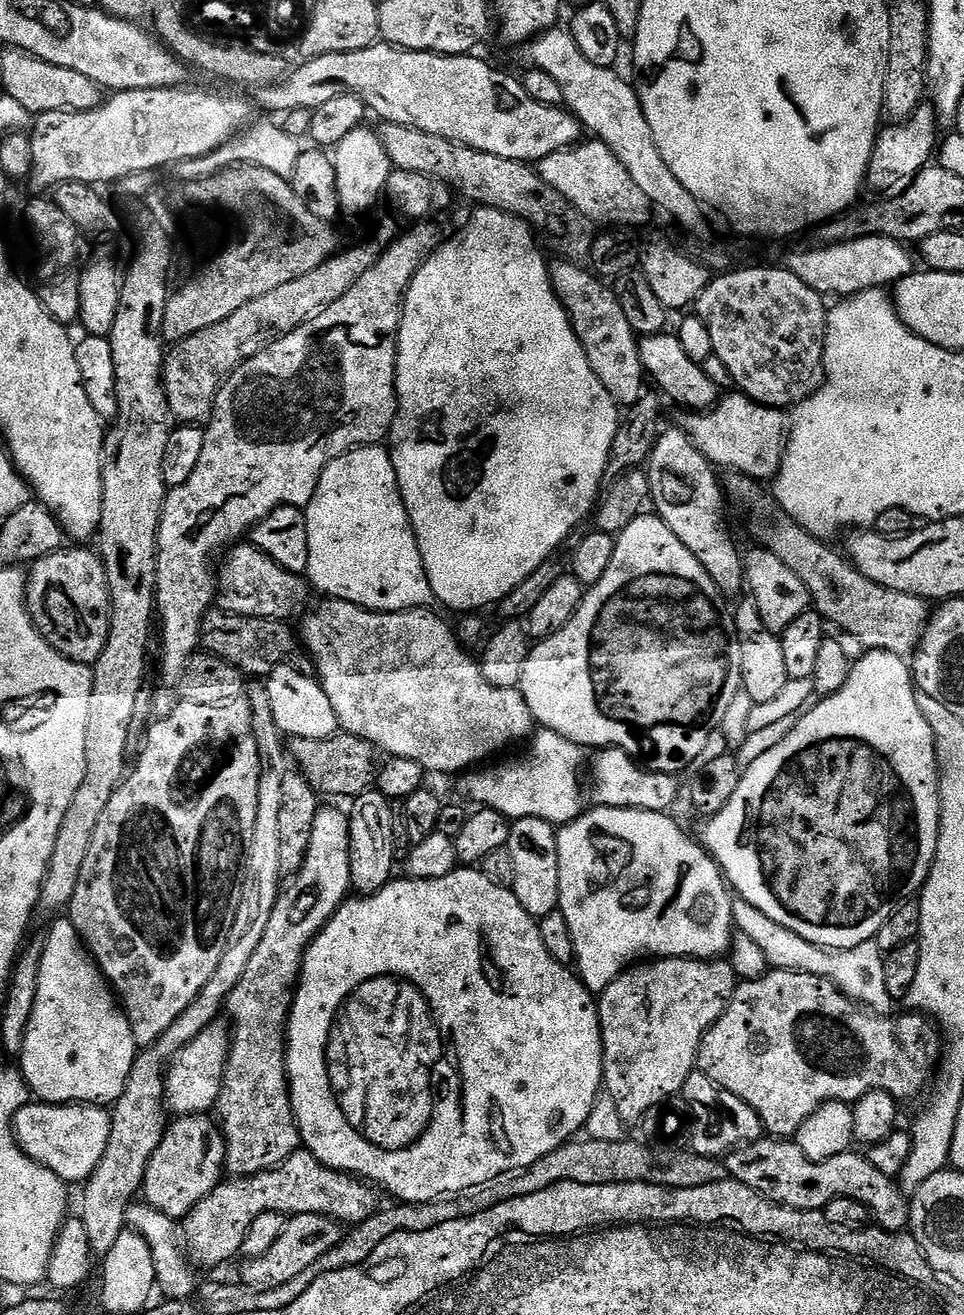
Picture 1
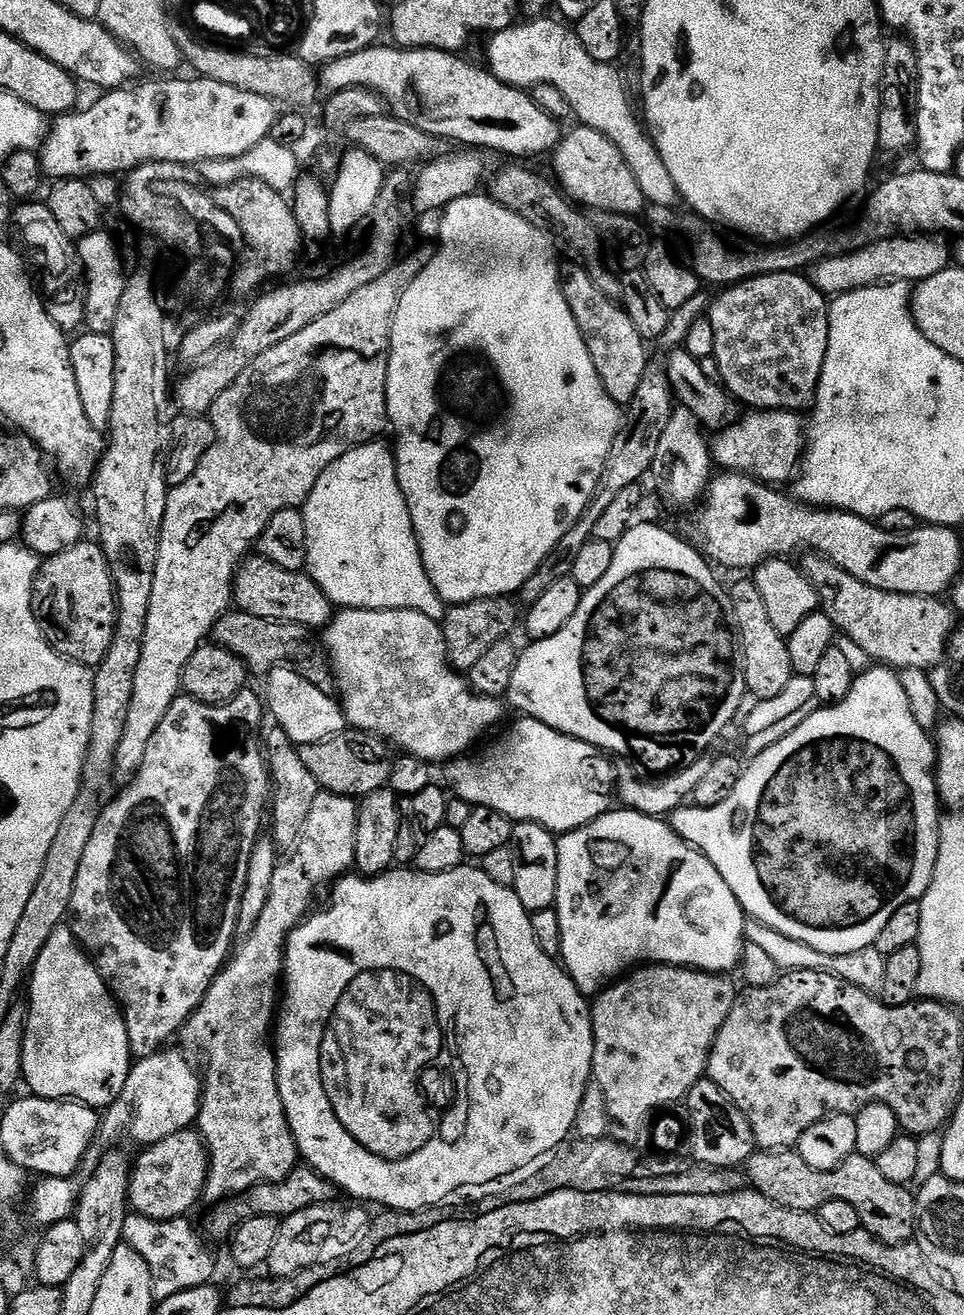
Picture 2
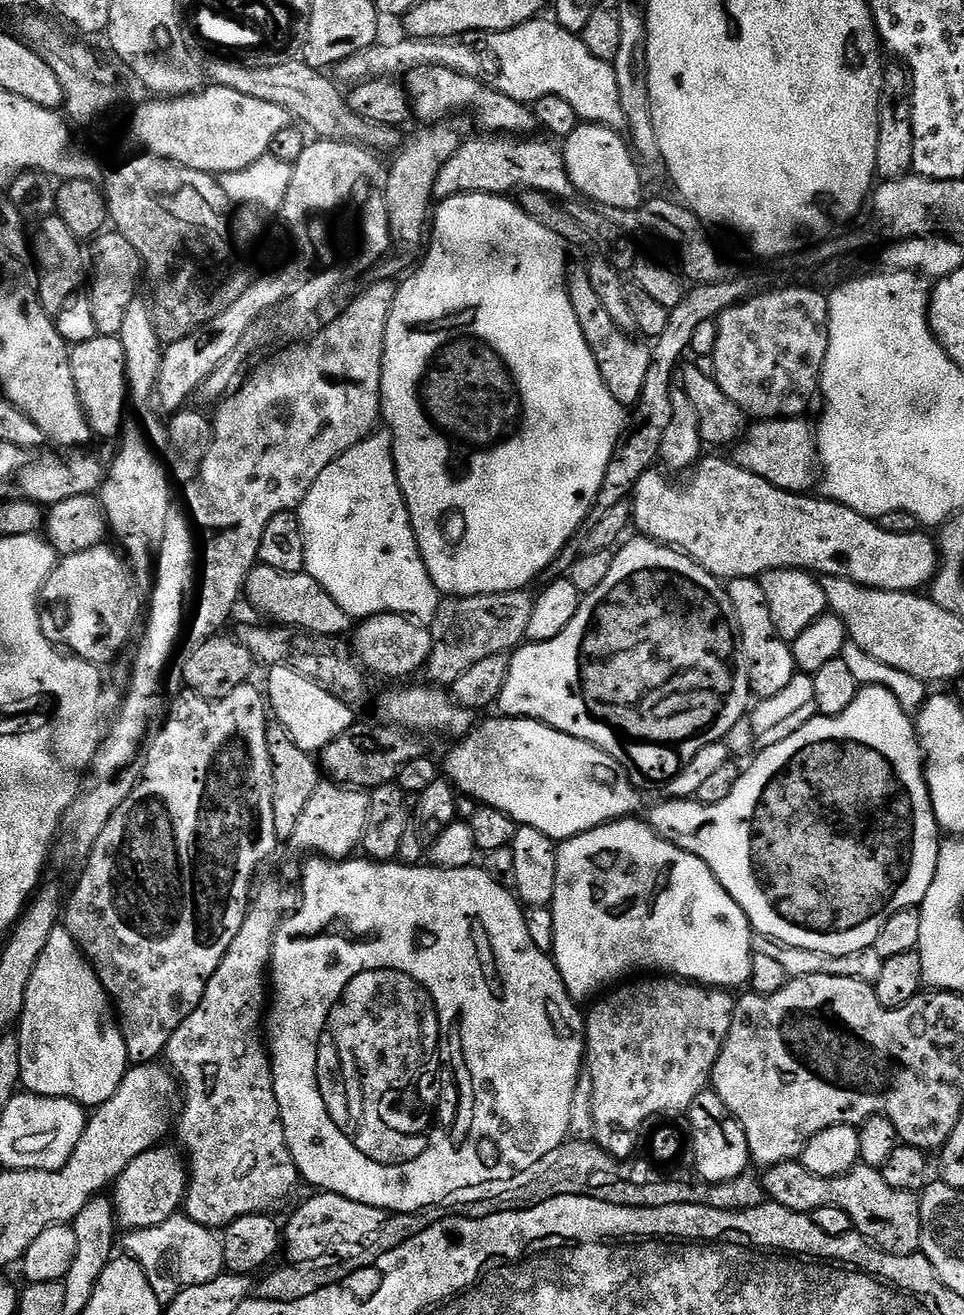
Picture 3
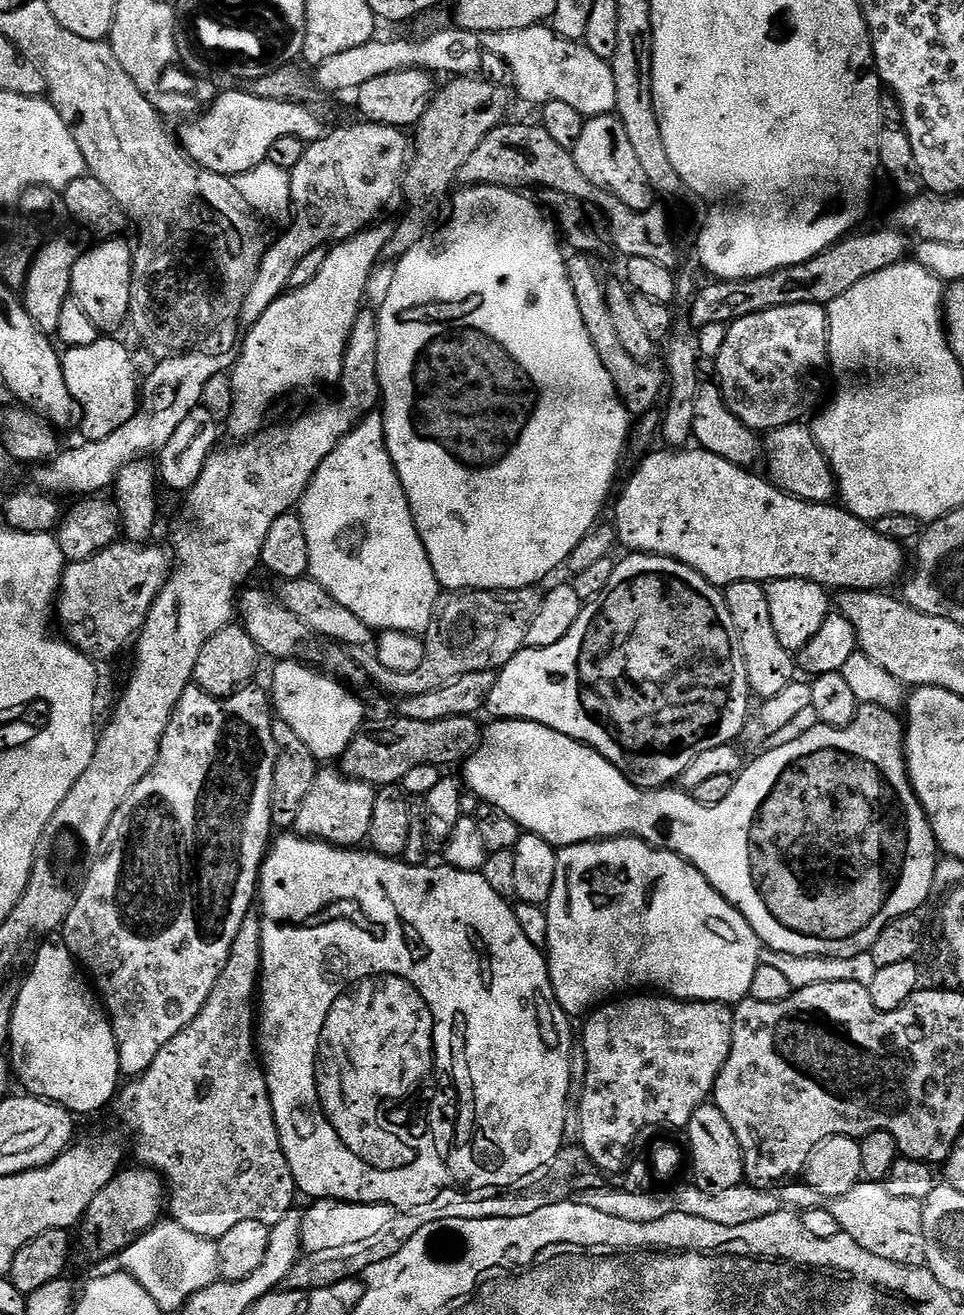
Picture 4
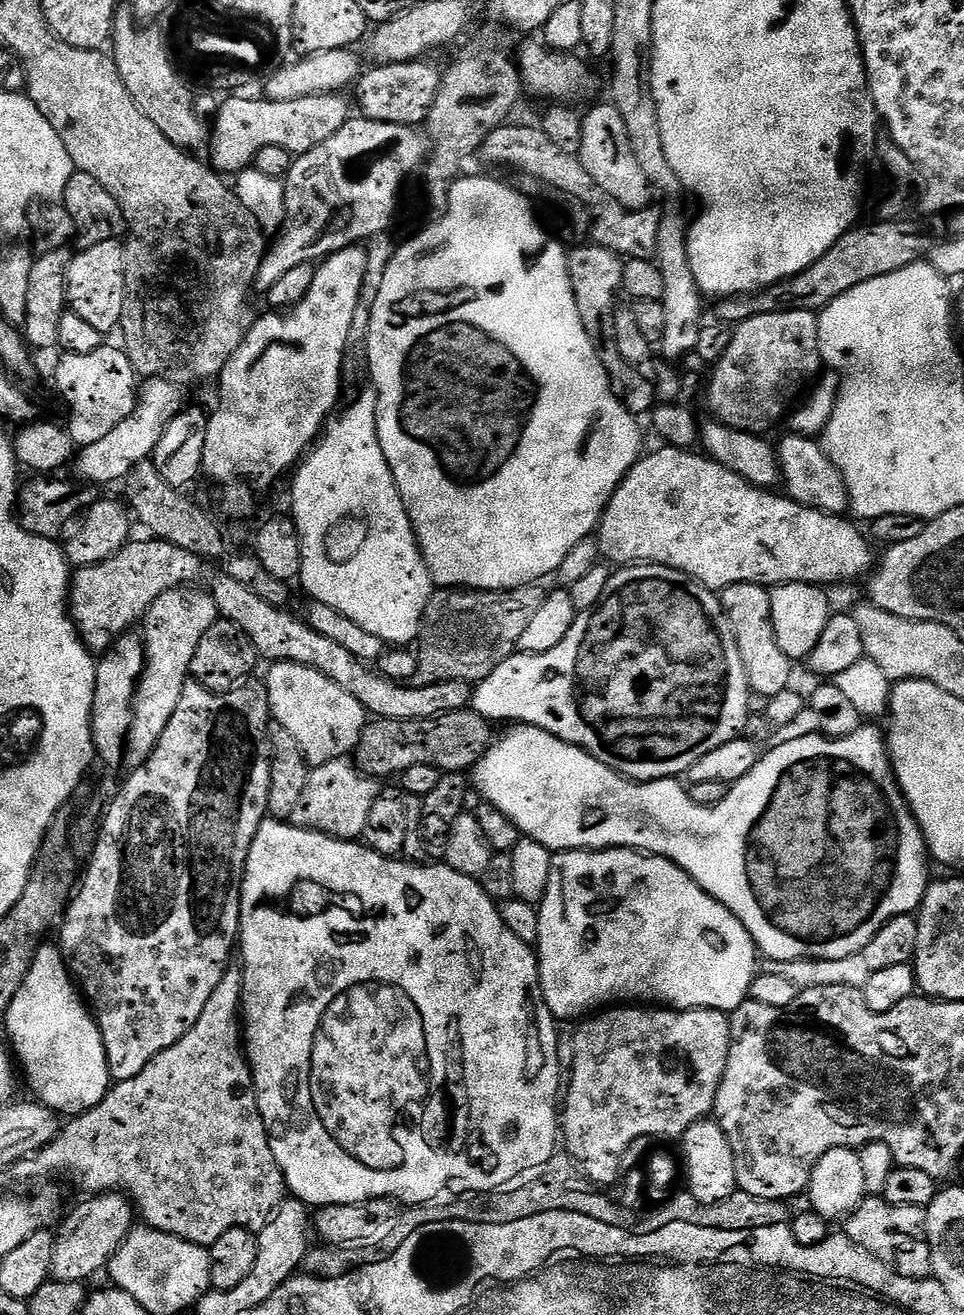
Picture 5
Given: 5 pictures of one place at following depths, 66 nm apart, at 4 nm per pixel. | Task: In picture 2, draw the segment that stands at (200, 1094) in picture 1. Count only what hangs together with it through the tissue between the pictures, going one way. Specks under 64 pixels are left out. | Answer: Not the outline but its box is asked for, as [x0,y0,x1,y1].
[99,1047,201,1146]

